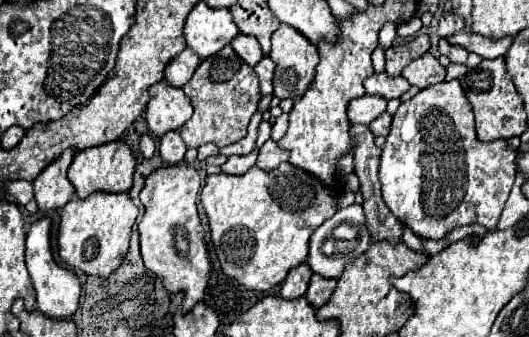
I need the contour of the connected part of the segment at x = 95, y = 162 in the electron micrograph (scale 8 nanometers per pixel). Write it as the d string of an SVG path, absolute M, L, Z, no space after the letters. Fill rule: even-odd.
M115 140L105 146L95 146L95 148L77 152L69 166L67 176L75 188L77 198L85 200L93 192L109 192L109 194L127 192L133 182L133 172L135 172L135 156L133 156L131 148L123 140Z

